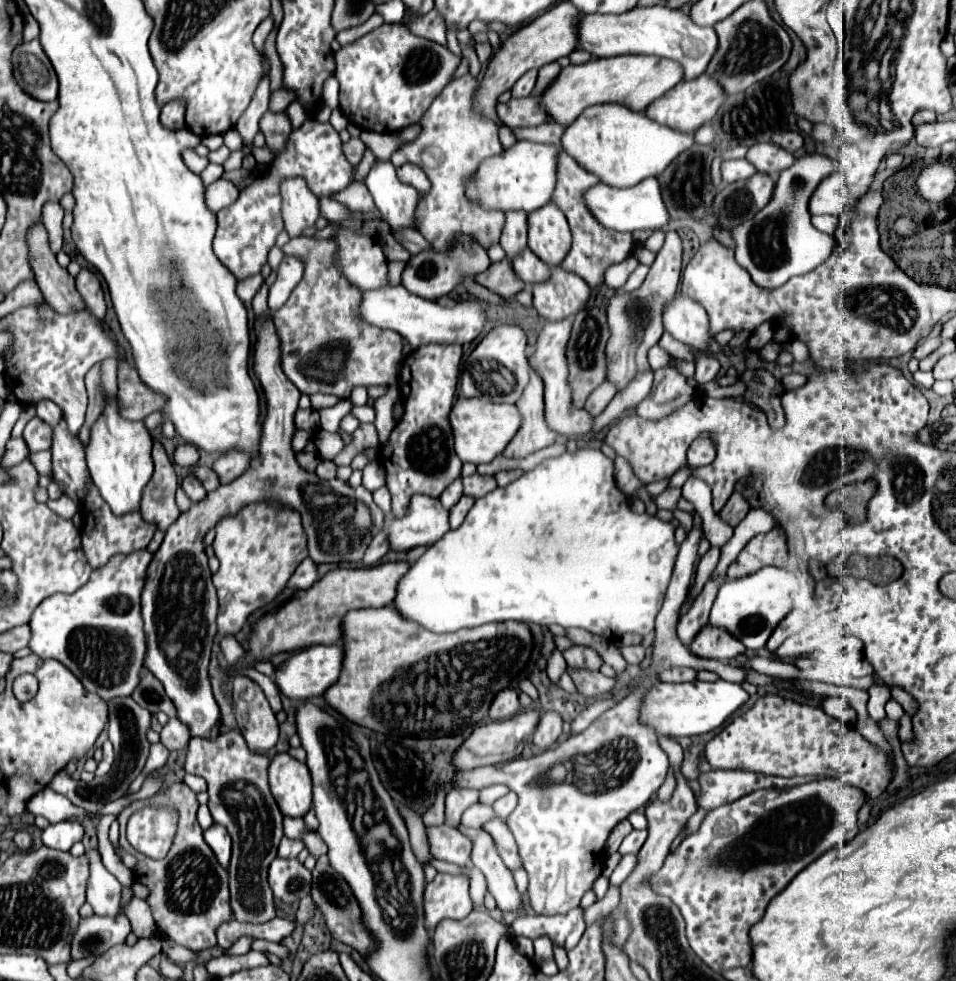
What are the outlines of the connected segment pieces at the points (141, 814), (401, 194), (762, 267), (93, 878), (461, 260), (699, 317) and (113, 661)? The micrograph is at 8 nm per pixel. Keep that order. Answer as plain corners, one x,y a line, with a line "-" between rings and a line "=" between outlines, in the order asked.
142,808
128,820
128,842
150,858
164,858
176,832
176,812
172,808
=
378,160
370,174
366,176
364,184
368,186
376,208
382,214
382,220
390,226
392,232
414,228
416,218
416,204
418,204
418,192
402,184
396,176
396,168
390,160
=
806,154
794,160
794,166
782,170
774,196
754,218
734,226
732,240
736,250
736,262
748,270
752,280
762,288
778,288
790,278
810,272
820,266
834,248
834,236
816,230
810,224
808,200
816,186
834,172
834,162
824,154
=
86,852
90,860
90,880
88,880
88,904
98,916
116,916
120,912
120,896
122,884
114,874
106,870
100,856
96,852
=
460,236
456,240
456,246
448,252
426,250
426,252
412,256
402,272
402,286
406,286
406,290
410,290
412,294
418,294
420,298
438,300
438,298
446,296
448,292
452,292
454,286
458,286
462,282
462,278
476,276
478,272
484,272
488,266
490,266
490,258
488,258
486,250
482,246
478,246
476,242
472,242
472,238
=
676,294
676,298
664,310
664,326
680,342
692,346
698,352
708,354
712,334
708,328
708,316
702,306
690,298
=
148,550
114,556
106,566
94,568
90,580
74,594
54,594
46,598
30,620
32,652
40,658
62,662
88,692
106,700
130,696
140,682
146,656
140,594
150,558
152,554

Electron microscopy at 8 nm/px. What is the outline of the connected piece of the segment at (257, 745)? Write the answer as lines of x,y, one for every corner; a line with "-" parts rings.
236,676
232,686
234,716
248,746
256,752
272,748
278,740
278,720
262,692
248,676

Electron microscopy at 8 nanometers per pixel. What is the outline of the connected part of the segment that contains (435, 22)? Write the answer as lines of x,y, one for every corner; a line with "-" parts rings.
432,10
430,14
422,14
422,18
414,18
414,22
410,22
408,28
416,36
428,38
438,44
446,44
446,22
442,22
438,10

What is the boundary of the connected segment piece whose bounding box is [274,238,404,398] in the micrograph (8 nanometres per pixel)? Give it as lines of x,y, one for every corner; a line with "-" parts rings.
292,238
282,246
284,254
296,254
304,258
306,272
300,284
292,290
288,302
274,312
274,324
282,342
282,370
288,380
304,394
334,394
338,398
346,398
348,390
354,386
372,386
372,384
396,384
398,370
402,368
402,346
404,340
394,330
382,330
366,324
358,314
360,304
360,288
352,286
342,274
336,270
332,258
336,254
336,244
330,240
314,240
314,238

